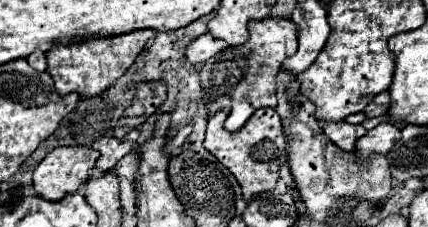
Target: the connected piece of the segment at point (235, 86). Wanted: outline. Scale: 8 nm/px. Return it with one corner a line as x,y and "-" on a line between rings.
268,17
268,19
262,19
262,21
250,21
248,31
250,31
250,41
246,41
244,45
238,45
238,47
224,49
222,53
214,55
210,61
206,61
202,65
202,71
200,71
202,85
210,93
210,101
206,101
208,111
218,111
218,109
224,109
224,107
230,109
230,115
226,119
226,129
228,131
238,131
250,119
250,115
256,109
276,107
278,105
278,99
276,99
276,75
280,71
282,61
288,55
294,55
296,49
298,49
298,25
292,23
290,19
284,19
284,17
274,17
272,19
272,17

